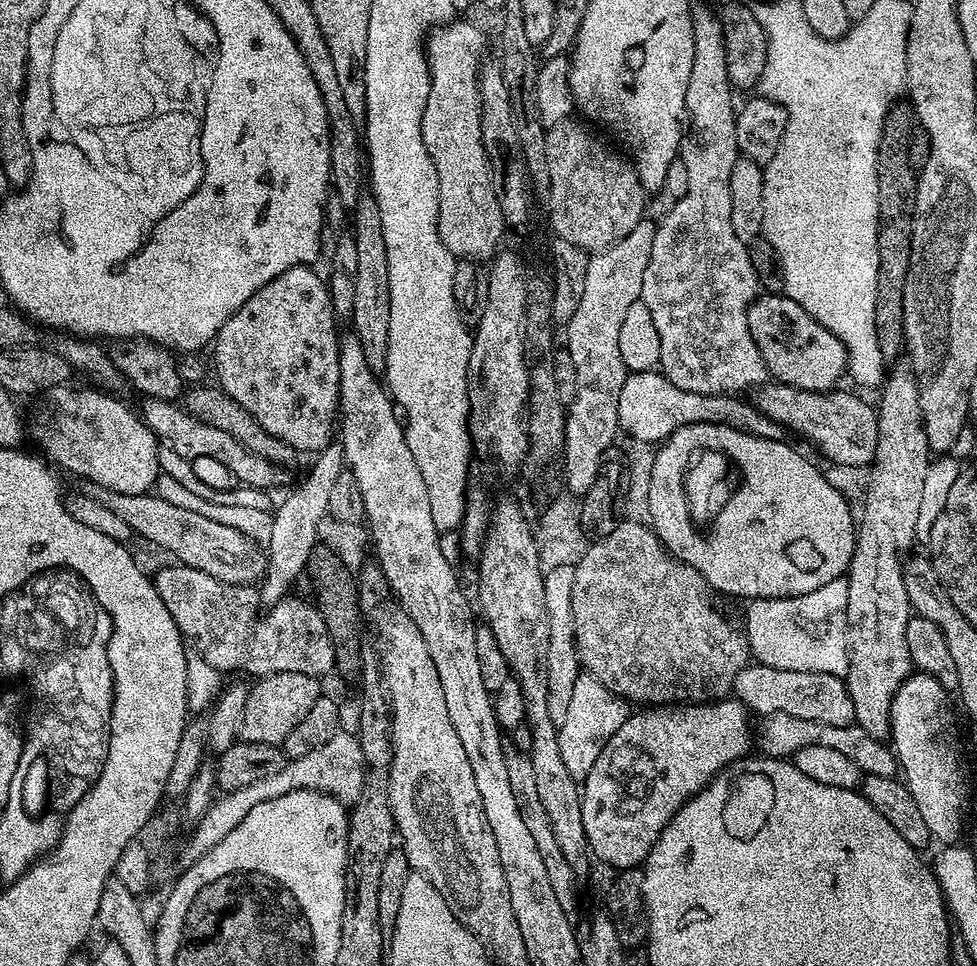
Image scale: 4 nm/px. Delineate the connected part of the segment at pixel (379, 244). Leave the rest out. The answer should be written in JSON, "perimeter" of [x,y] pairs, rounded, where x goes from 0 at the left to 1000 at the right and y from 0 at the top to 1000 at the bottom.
{"perimeter":[[[369,201],[360,226],[366,275],[359,283],[362,292],[362,315],[358,326],[359,343],[375,366],[375,379],[386,387],[392,386],[397,370],[397,339],[399,337],[399,275],[395,271],[395,246],[391,246],[391,222],[380,201]]]}

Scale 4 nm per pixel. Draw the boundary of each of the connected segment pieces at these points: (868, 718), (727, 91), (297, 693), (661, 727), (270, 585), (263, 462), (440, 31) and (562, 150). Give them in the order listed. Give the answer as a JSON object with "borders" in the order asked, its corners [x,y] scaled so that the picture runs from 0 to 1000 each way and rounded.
{"borders":[[[[922,371],[908,382],[901,418],[896,419],[899,433],[899,462],[897,475],[892,481],[893,498],[884,513],[884,535],[879,535],[874,551],[872,581],[866,593],[868,602],[868,626],[866,627],[866,648],[868,649],[868,698],[866,707],[870,714],[870,725],[874,727],[876,748],[890,764],[908,767],[913,757],[913,724],[924,704],[936,695],[931,673],[927,669],[927,648],[936,637],[927,619],[925,584],[921,570],[933,563],[938,546],[942,542],[942,525],[946,522],[946,504],[950,501],[950,472],[952,465],[948,445],[944,437],[944,424],[940,416],[940,395],[933,377]]],[[[712,4],[708,9],[708,26],[710,27],[710,72],[706,72],[706,85],[702,89],[702,106],[700,114],[702,117],[702,140],[696,147],[695,165],[699,166],[702,177],[706,184],[706,193],[702,196],[702,205],[691,208],[688,215],[680,224],[680,229],[671,232],[669,242],[669,255],[665,255],[665,271],[661,271],[661,280],[657,284],[657,304],[661,321],[665,321],[665,329],[669,329],[669,339],[673,342],[673,354],[676,355],[675,384],[680,386],[682,392],[694,400],[694,404],[702,404],[720,410],[752,410],[762,408],[765,402],[774,404],[787,392],[788,386],[772,350],[768,346],[766,336],[766,318],[773,313],[780,295],[772,284],[772,275],[768,275],[768,263],[766,255],[760,253],[751,242],[751,233],[747,231],[747,176],[751,176],[751,168],[755,164],[755,147],[753,146],[753,117],[754,113],[749,112],[749,98],[751,92],[745,84],[743,77],[743,48],[741,36],[737,26],[737,18],[732,11],[729,12],[721,4]]],[[[278,697],[267,700],[254,713],[252,735],[248,735],[245,765],[290,771],[293,760],[313,743],[330,718],[329,705],[317,698]]],[[[742,723],[732,727],[722,727],[720,729],[690,729],[687,731],[667,731],[662,735],[655,735],[652,741],[647,741],[644,745],[636,744],[631,751],[631,759],[624,764],[624,768],[612,783],[612,789],[604,797],[604,801],[596,808],[596,851],[600,859],[602,877],[605,885],[610,886],[618,894],[623,894],[626,901],[638,901],[640,899],[655,899],[662,890],[667,877],[673,872],[673,867],[680,862],[680,856],[690,847],[692,840],[700,833],[708,824],[726,812],[735,800],[742,795],[754,790],[758,785],[767,782],[766,773],[772,770],[772,754],[766,751],[768,738],[756,725],[752,723]]],[[[346,455],[322,471],[319,484],[309,501],[287,523],[281,525],[277,552],[272,557],[272,591],[264,611],[265,622],[272,627],[285,624],[296,616],[294,611],[305,595],[314,589],[319,571],[324,566],[325,547],[335,535],[339,506],[346,491],[352,488],[352,464]]],[[[157,410],[150,411],[146,417],[141,427],[147,440],[155,445],[167,463],[184,470],[186,474],[195,478],[204,478],[205,475],[218,476],[219,479],[226,480],[231,488],[237,489],[238,495],[244,497],[242,499],[251,505],[278,507],[281,501],[290,499],[292,486],[288,481],[277,480],[272,474],[260,470],[231,445],[223,445],[223,441],[215,441],[202,431],[195,431],[183,417],[163,414]]],[[[467,19],[464,25],[458,23],[443,28],[436,37],[436,57],[438,73],[442,77],[440,97],[436,106],[436,114],[432,120],[432,145],[436,147],[436,155],[444,168],[444,176],[448,180],[448,242],[452,246],[452,255],[461,259],[468,270],[484,271],[503,270],[513,256],[512,247],[518,241],[518,233],[514,226],[514,217],[510,213],[510,205],[506,201],[504,174],[493,151],[493,122],[491,121],[491,69],[496,65],[495,33],[486,29],[479,19]]],[[[578,126],[561,133],[559,172],[563,176],[563,197],[559,204],[561,228],[568,243],[609,263],[641,246],[660,227],[661,197],[650,173],[625,157],[594,128]]]]}

